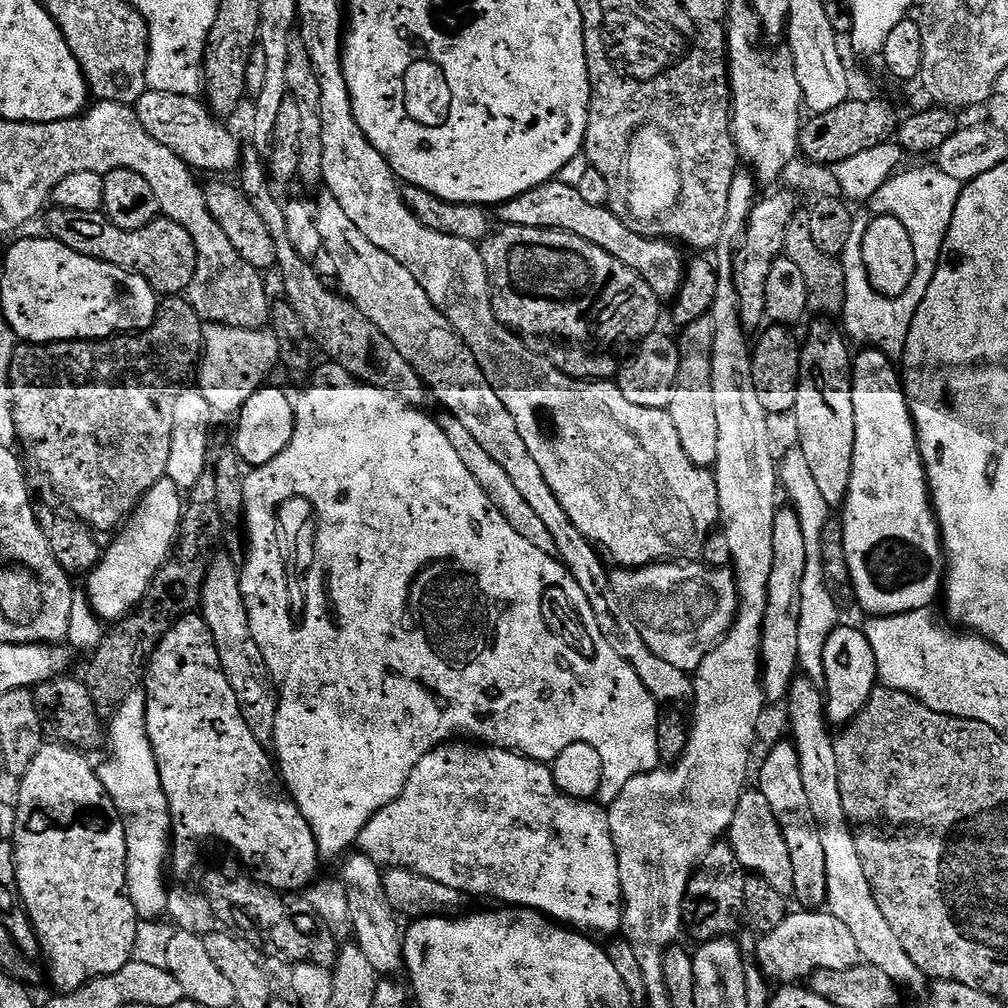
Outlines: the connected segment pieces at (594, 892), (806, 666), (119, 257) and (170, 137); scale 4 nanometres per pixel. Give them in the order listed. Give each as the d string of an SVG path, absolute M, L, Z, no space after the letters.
M445 742L437 748L430 749L418 762L418 766L414 766L399 798L390 802L390 806L386 806L378 814L374 814L370 822L366 822L358 841L358 848L363 855L369 856L375 864L385 869L408 868L426 878L434 878L434 882L442 882L442 886L450 886L450 890L458 890L469 897L489 896L492 900L500 900L496 902L501 905L530 908L533 912L540 912L561 925L571 926L585 934L612 938L621 931L624 923L624 891L618 874L618 858L614 850L614 838L610 834L608 813L599 803L597 804L592 800L576 800L560 792L552 777L551 767L547 763L532 760L518 752L511 752L508 748L485 746L480 742Z
M792 446L785 454L784 460L782 456L778 464L778 477L779 487L784 492L788 491L787 503L798 514L798 526L802 526L802 535L806 538L806 574L802 574L802 618L798 618L798 666L813 683L823 686L826 682L826 642L841 623L841 609L824 584L824 567L820 557L822 530L826 528L830 519L830 509L826 498L822 498L822 493L818 491L814 473L810 471L806 454L802 454L800 447Z
M49 207L47 235L53 240L70 246L83 256L137 272L157 294L165 297L187 293L196 269L196 251L194 238L178 222L167 218L158 218L145 228L138 230L122 230L114 226L112 221L99 212L79 212L69 208Z
M146 90L134 107L142 126L146 126L146 134L150 134L150 138L158 138L166 150L174 150L174 154L187 162L189 168L201 173L216 172L212 174L235 173L239 169L242 144L220 121L223 119L213 115L203 99Z

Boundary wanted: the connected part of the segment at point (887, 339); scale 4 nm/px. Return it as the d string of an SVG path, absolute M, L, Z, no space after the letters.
M930 164L912 170L895 173L891 179L878 188L868 201L871 213L879 216L895 216L904 225L914 249L914 278L902 295L880 295L873 289L866 262L862 255L862 244L858 244L858 230L851 230L849 241L843 254L838 258L846 279L846 302L840 313L843 329L847 337L864 348L876 348L893 360L903 357L905 339L909 336L914 314L922 304L930 284L937 273L941 248L950 222L953 221L954 208L960 197L963 183L951 178L940 167Z

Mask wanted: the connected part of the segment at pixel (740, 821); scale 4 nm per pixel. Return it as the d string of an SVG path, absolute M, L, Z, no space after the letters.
M758 790L744 791L738 802L738 810L734 810L734 818L726 836L745 870L770 882L770 886L774 886L778 894L792 896L794 865L790 863L790 850L786 846L784 829L778 826L774 810L770 810L770 802L766 802L766 798Z

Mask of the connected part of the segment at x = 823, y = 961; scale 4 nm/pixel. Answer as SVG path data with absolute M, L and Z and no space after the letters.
M796 910L757 941L754 960L767 979L778 980L780 984L794 984L820 969L850 969L860 959L854 936L838 918L827 910Z

